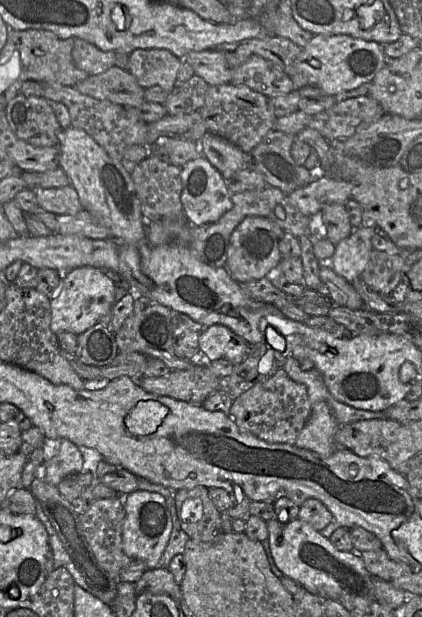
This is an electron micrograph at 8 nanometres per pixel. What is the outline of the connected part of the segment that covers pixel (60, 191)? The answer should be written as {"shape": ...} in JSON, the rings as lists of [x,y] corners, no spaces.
{"shape":[[[71,184],[61,188],[38,188],[35,192],[38,206],[57,216],[76,215],[84,210]]]}

